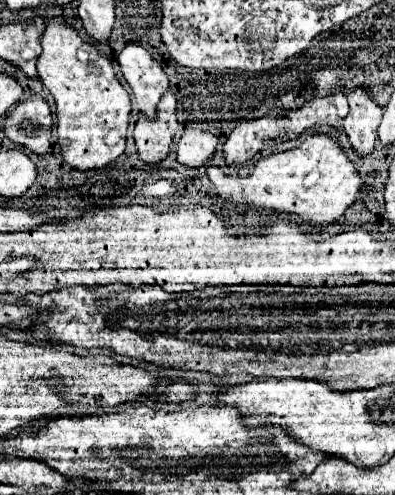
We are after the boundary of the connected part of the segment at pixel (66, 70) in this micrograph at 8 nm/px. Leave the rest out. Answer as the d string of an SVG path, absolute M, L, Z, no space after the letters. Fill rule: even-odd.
M49 19L41 37L41 57L37 59L39 79L55 99L57 145L63 161L77 171L103 169L125 151L125 135L131 115L131 99L117 81L113 63L95 45L87 45L75 29L61 19Z

